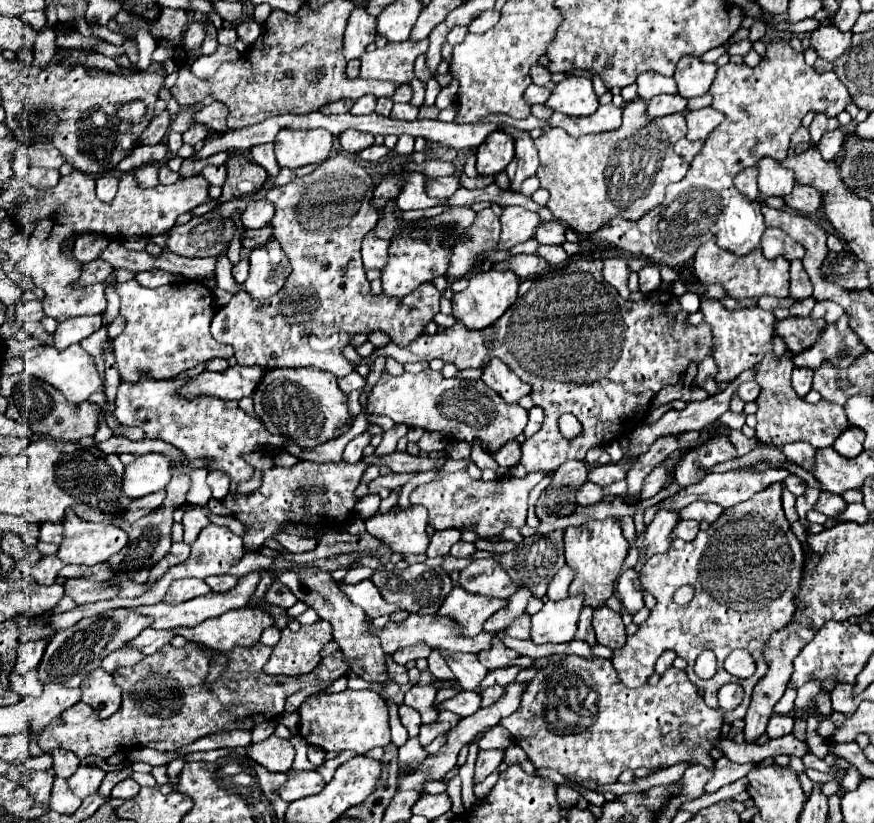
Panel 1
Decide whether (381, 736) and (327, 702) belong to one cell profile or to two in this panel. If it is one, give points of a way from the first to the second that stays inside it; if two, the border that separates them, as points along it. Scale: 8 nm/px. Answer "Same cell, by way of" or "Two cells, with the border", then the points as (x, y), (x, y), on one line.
Same cell, by way of (349, 723)

